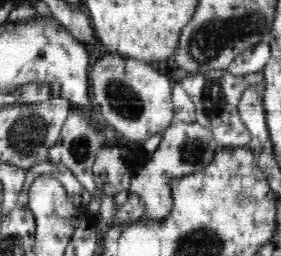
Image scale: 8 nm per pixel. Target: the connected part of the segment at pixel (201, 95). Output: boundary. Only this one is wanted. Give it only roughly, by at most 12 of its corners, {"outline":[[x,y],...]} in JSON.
{"outline":[[262,72],[190,73],[180,84],[195,121],[222,148],[242,148],[250,132],[237,106],[246,86],[262,94]]}

